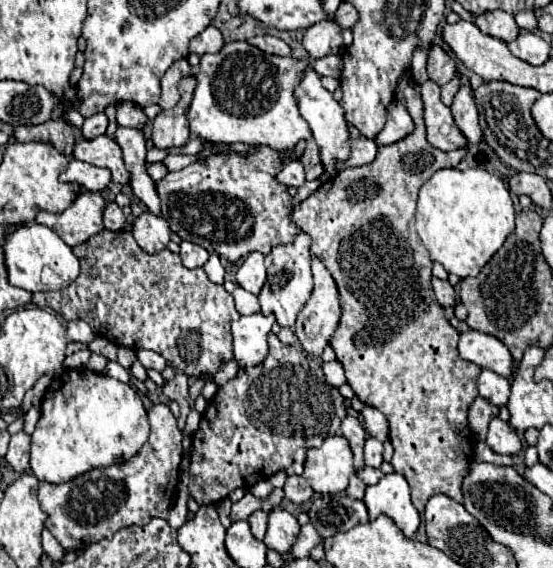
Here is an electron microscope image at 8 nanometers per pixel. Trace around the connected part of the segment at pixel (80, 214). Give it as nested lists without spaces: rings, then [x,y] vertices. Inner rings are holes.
[[[79,192],[65,212],[53,214],[39,210],[35,222],[57,232],[67,246],[77,246],[103,230],[105,204],[99,192]]]

